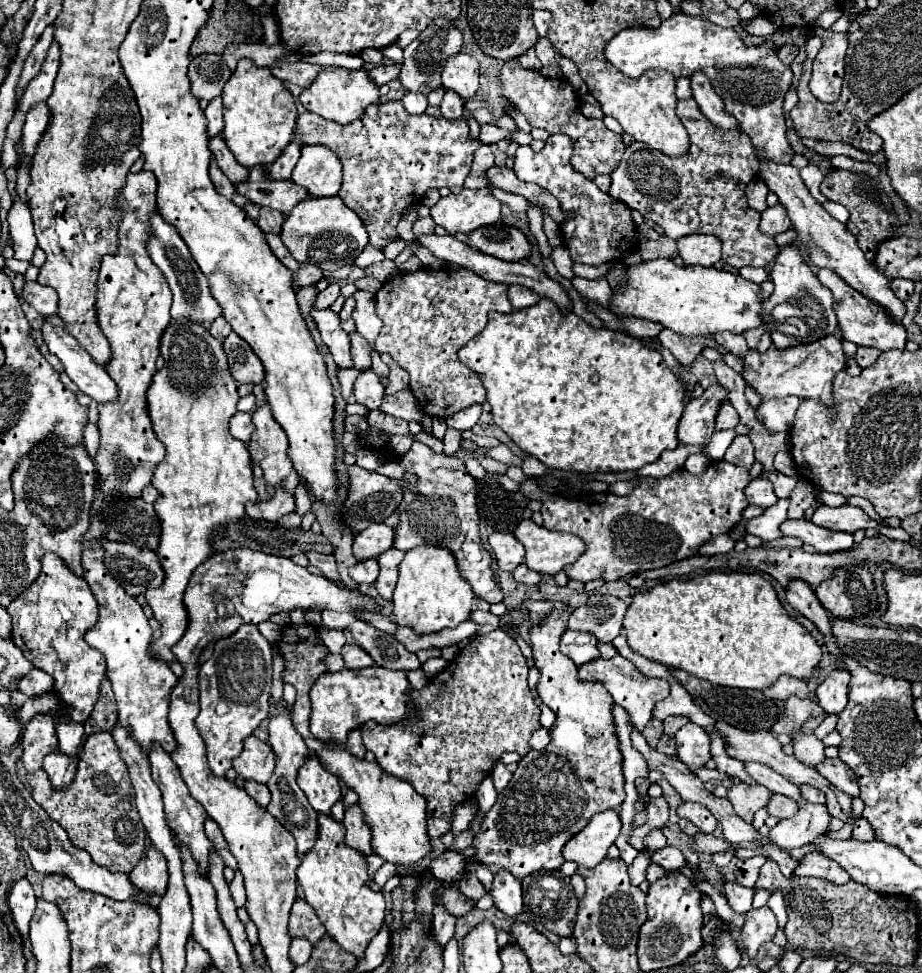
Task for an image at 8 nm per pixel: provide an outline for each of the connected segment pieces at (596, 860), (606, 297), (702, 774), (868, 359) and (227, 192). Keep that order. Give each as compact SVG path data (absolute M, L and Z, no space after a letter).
M618 810L600 812L592 816L586 828L582 828L574 838L568 840L562 854L570 862L594 868L606 858L606 850L616 842L620 828L622 822Z
M572 278L572 286L588 300L596 300L600 306L608 308L610 304L610 298L612 298L612 292L610 292L610 286L604 278L598 278L598 280L586 280L586 278Z
M698 768L698 770L694 770L694 774L696 774L702 782L710 782L710 780L726 780L726 778L730 778L728 774L722 774L722 772L718 772L718 770L708 770L708 768Z
M862 346L862 348L858 348L854 360L856 360L856 364L858 364L860 368L868 368L868 366L872 366L872 364L876 362L876 358L878 358L878 350Z
M212 158L212 162L210 162L210 178L212 178L212 182L214 182L214 186L216 186L218 192L222 192L226 198L232 198L232 194L236 192L236 188L234 188L234 184L220 172L220 168L218 168L218 164L214 162L214 158Z

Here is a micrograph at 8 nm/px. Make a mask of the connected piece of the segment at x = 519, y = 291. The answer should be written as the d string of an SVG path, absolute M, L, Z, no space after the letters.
M512 286L512 288L508 288L508 298L510 298L510 302L512 302L512 306L516 310L530 308L530 306L534 306L534 304L540 302L540 296L534 294L530 288L524 288L524 286Z

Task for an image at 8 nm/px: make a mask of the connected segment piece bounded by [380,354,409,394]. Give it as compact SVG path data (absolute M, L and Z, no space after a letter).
M382 354L380 356L384 364L390 366L389 382L386 384L386 394L394 394L398 390L406 390L409 387L409 374L404 372L394 360L390 354Z

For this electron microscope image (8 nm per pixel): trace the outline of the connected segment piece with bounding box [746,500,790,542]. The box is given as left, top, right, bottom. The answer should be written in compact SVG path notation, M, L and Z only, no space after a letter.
M778 500L774 506L766 508L762 516L752 518L752 520L748 522L746 532L758 536L762 542L770 542L770 540L782 538L784 534L780 532L780 524L788 518L788 516L786 516L788 504L790 504L790 500Z

